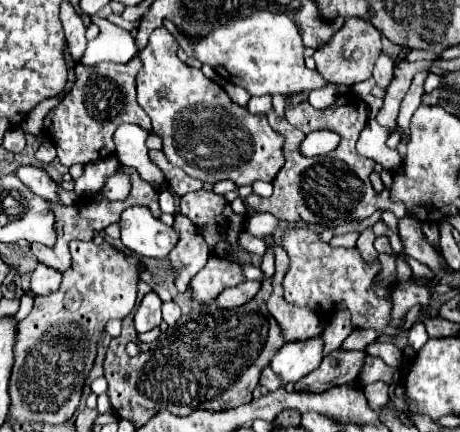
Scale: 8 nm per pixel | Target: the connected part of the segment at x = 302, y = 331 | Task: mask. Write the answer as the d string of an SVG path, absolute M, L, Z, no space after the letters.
M266 236L263 240L267 247L272 246L274 254L276 254L276 274L274 274L274 282L272 282L274 292L266 302L268 312L278 320L286 342L318 336L324 330L324 318L320 314L316 314L316 310L312 312L312 308L300 308L300 306L286 302L282 280L288 272L290 262L288 262L284 250L275 243L272 236Z

